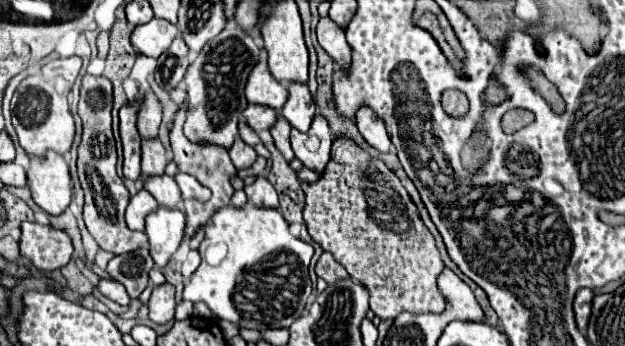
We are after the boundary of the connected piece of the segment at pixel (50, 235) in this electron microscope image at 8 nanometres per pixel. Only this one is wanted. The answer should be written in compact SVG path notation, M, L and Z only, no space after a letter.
M23 223L21 231L21 255L39 271L55 271L71 261L73 245L67 233L39 223Z

